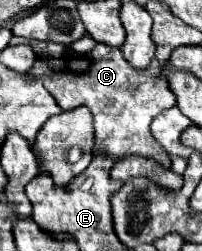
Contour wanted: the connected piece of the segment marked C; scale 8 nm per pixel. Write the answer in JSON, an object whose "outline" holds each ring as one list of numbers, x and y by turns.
{"outline":[[97,44,85,56,67,54,57,60,45,56,37,58,29,74,43,82,43,86,55,96,61,110,73,110,79,106,87,106,91,110,95,128,93,154,109,156,115,162,129,154,139,154,155,160,163,168,169,168,169,156,155,144,149,132,151,120,175,104,175,94,159,76,159,68,159,62,151,60,145,70,135,70,123,58,119,48]]}

